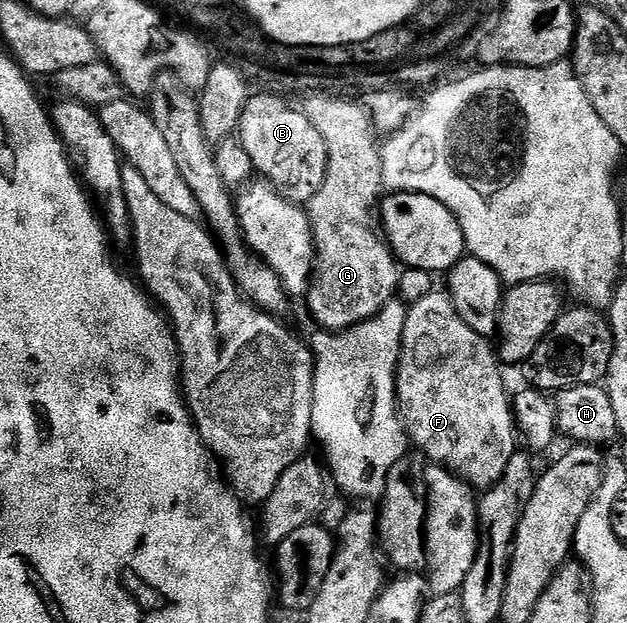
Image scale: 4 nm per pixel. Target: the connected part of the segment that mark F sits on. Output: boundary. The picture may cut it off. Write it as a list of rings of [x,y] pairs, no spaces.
[[[444,291],[427,293],[408,310],[406,327],[402,331],[400,361],[396,364],[396,404],[400,423],[411,444],[429,457],[433,466],[443,466],[467,482],[473,490],[485,491],[502,479],[503,471],[517,452],[518,430],[514,424],[514,409],[508,406],[504,381],[495,369],[498,357],[482,335],[470,331]]]

